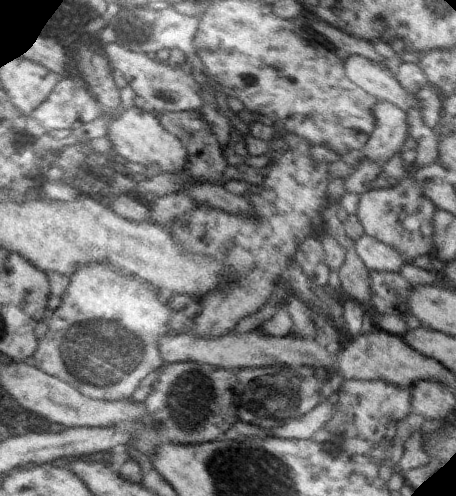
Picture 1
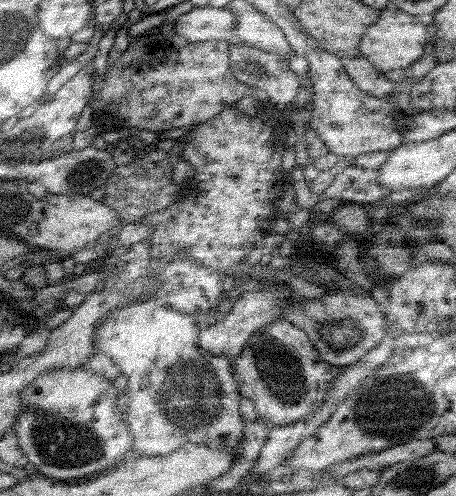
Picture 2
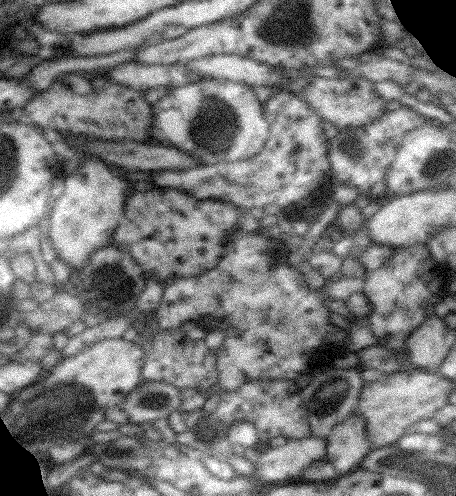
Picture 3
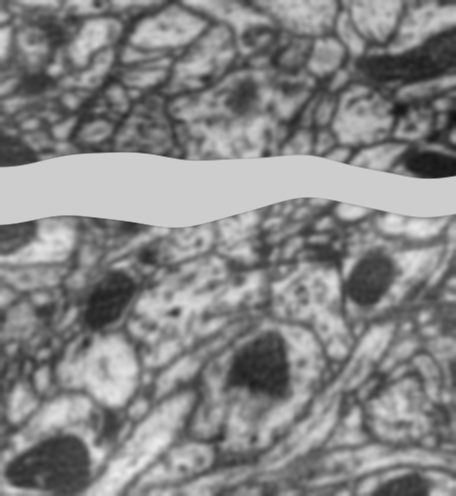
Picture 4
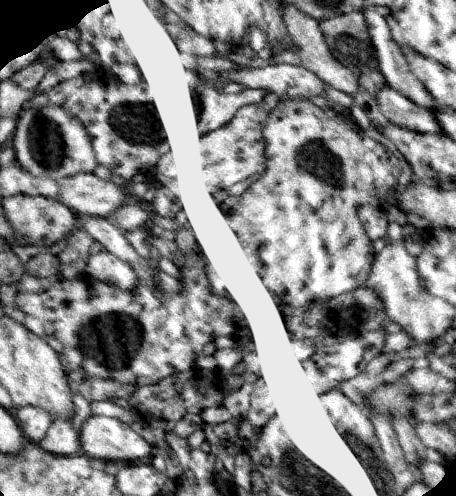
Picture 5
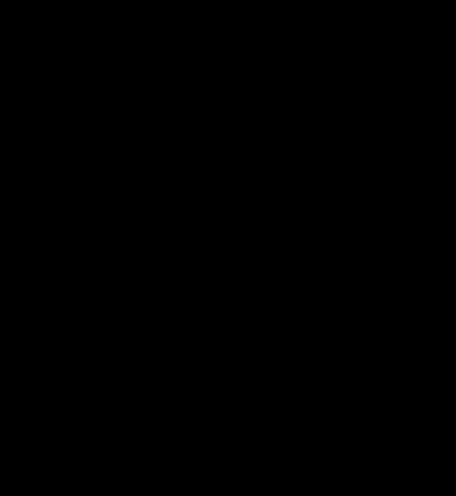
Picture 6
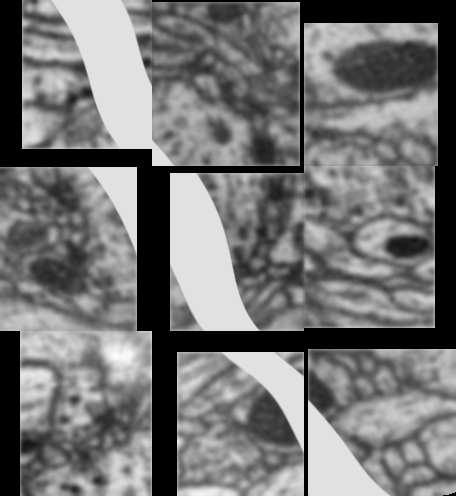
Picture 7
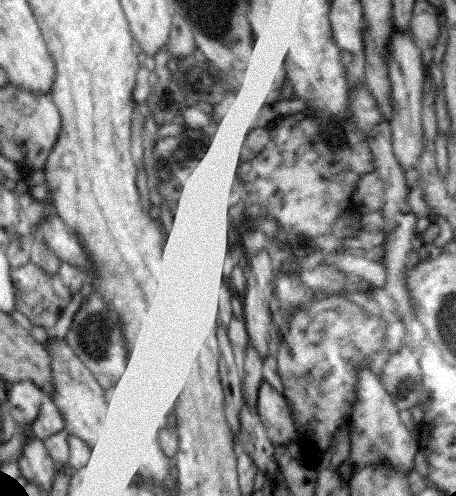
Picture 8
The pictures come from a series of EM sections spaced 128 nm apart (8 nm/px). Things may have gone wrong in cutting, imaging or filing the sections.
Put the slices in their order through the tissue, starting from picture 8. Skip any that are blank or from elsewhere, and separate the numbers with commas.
8, 7, 5, 4, 3, 2, 1

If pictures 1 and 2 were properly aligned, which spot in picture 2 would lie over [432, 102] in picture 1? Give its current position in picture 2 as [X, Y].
[290, 3]

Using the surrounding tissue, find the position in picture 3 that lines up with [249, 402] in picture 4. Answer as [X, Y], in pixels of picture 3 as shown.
[183, 131]

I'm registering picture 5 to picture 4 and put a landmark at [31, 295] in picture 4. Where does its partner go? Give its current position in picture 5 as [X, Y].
[381, 384]

